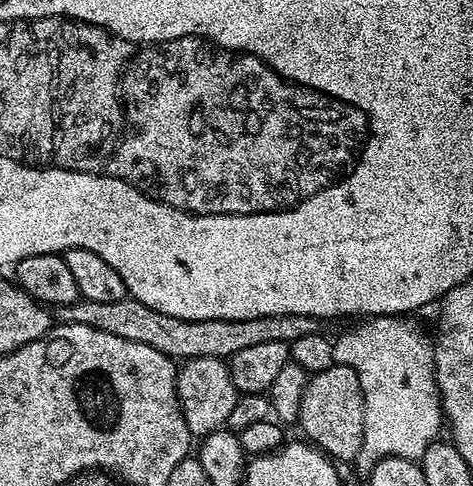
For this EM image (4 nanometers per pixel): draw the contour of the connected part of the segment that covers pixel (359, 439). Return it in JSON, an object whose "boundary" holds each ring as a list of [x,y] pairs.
{"boundary":[[[333,364],[325,371],[310,374],[305,395],[301,395],[297,425],[303,428],[302,436],[316,449],[323,450],[332,461],[354,462],[365,439],[365,399],[357,371],[353,371],[353,367]]]}

